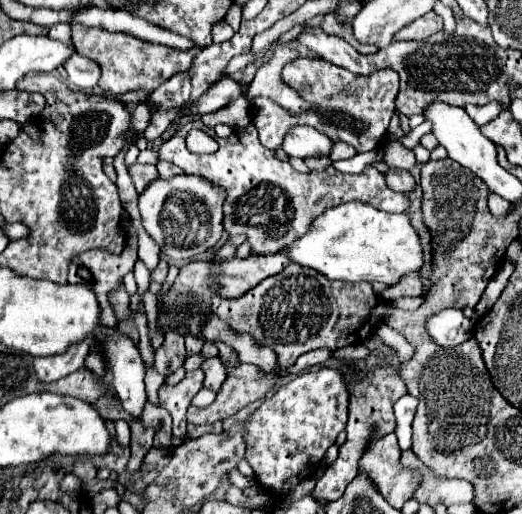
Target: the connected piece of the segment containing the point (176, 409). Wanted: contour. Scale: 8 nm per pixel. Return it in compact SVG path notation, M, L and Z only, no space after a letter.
M192 370L184 376L184 380L180 380L174 386L162 384L162 388L158 390L158 398L160 398L160 406L166 408L172 416L172 434L178 436L180 440L188 438L188 430L186 430L186 410L192 404L192 398L198 394L198 390L202 388L204 382L204 372Z

